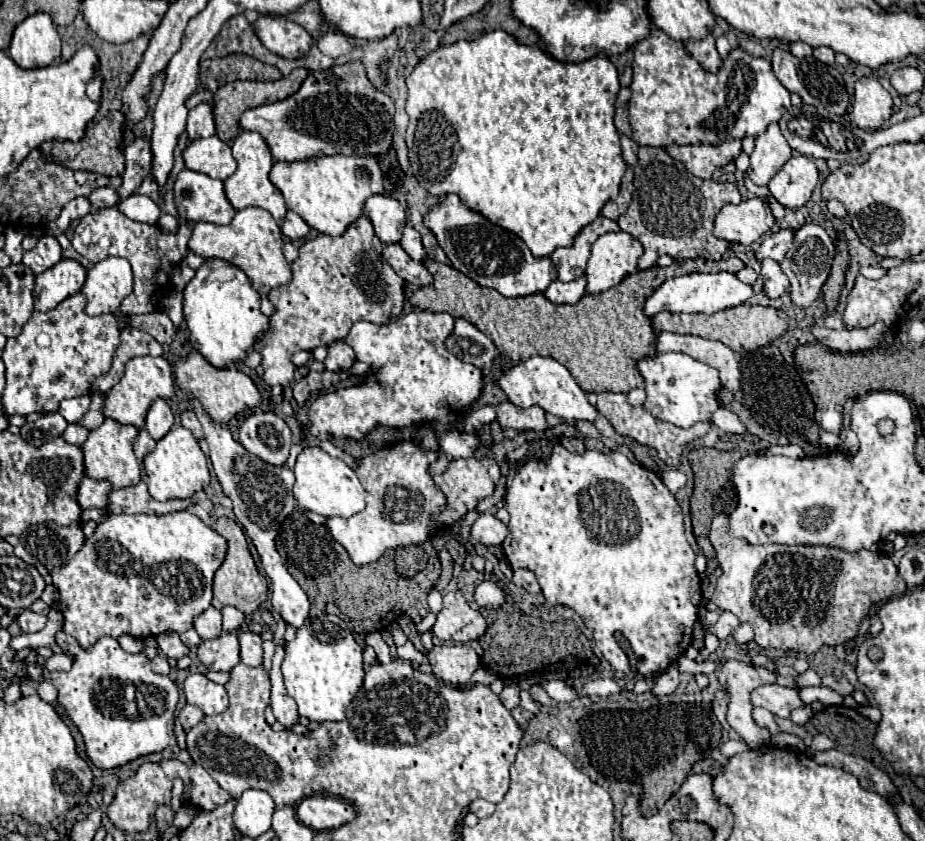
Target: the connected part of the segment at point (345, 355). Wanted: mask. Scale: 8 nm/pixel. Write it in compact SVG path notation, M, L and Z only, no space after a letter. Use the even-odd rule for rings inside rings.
M337 340L337 342L333 342L333 344L329 346L327 358L325 358L325 366L327 366L327 370L333 370L333 372L347 370L347 368L351 368L353 362L355 362L353 348L347 346L343 340Z

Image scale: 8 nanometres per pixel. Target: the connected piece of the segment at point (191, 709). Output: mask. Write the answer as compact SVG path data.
M185 704L183 710L179 712L179 720L181 720L181 726L183 726L185 730L193 728L195 724L199 724L201 718L203 718L203 712L201 712L197 706L191 706L191 704Z

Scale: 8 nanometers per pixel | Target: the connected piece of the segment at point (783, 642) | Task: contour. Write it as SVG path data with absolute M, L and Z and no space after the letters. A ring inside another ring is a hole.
M727 514L713 518L709 540L723 570L711 602L751 624L761 648L813 654L821 646L843 644L857 636L859 624L873 604L907 592L897 566L881 552L841 552L809 544L749 544L729 532Z

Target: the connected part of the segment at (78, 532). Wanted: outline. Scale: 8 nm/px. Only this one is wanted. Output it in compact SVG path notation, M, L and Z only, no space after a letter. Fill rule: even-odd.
M53 522L31 526L19 536L15 556L33 564L41 574L51 574L55 568L65 566L75 552L83 546L85 536L81 526L65 528Z

